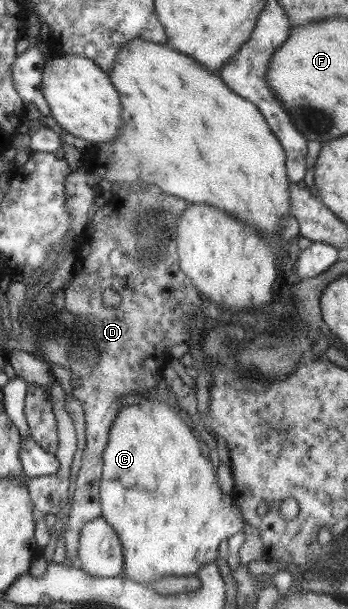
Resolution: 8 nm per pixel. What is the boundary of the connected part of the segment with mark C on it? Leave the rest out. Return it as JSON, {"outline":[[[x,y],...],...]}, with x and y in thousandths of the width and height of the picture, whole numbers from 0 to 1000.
{"outline":[[[445,647],[414,649],[411,657],[397,663],[351,667],[336,677],[333,685],[310,708],[307,727],[293,741],[293,775],[282,801],[284,824],[290,834],[290,851],[307,857],[336,877],[339,890],[351,900],[353,938],[356,949],[379,956],[428,964],[443,954],[457,954],[471,947],[532,947],[560,944],[583,928],[603,926],[621,920],[629,893],[670,880],[678,874],[695,870],[701,857],[693,851],[687,836],[670,829],[664,814],[635,810],[629,796],[624,796],[624,783],[612,773],[612,765],[598,752],[578,747],[578,726],[560,708],[546,703],[537,695],[509,681],[511,665],[491,657],[471,655],[463,658],[440,657]]]}

